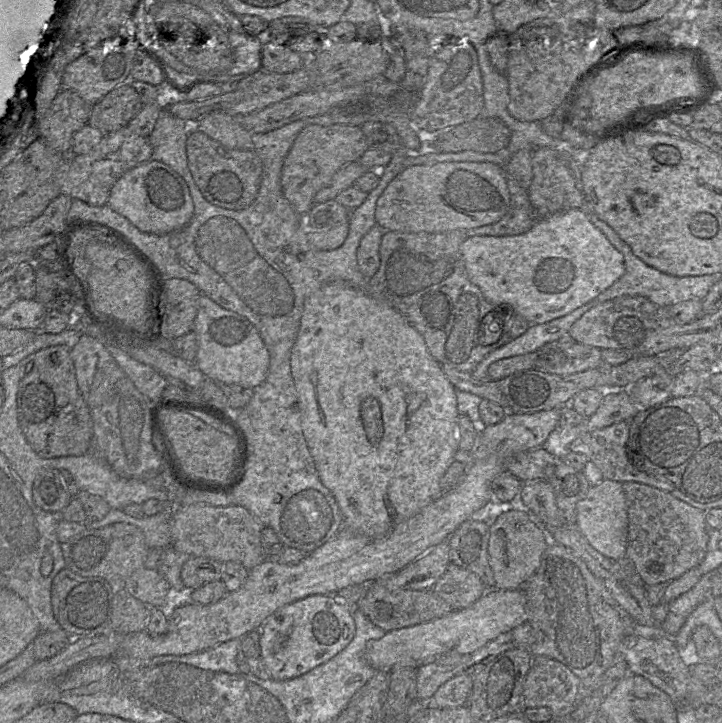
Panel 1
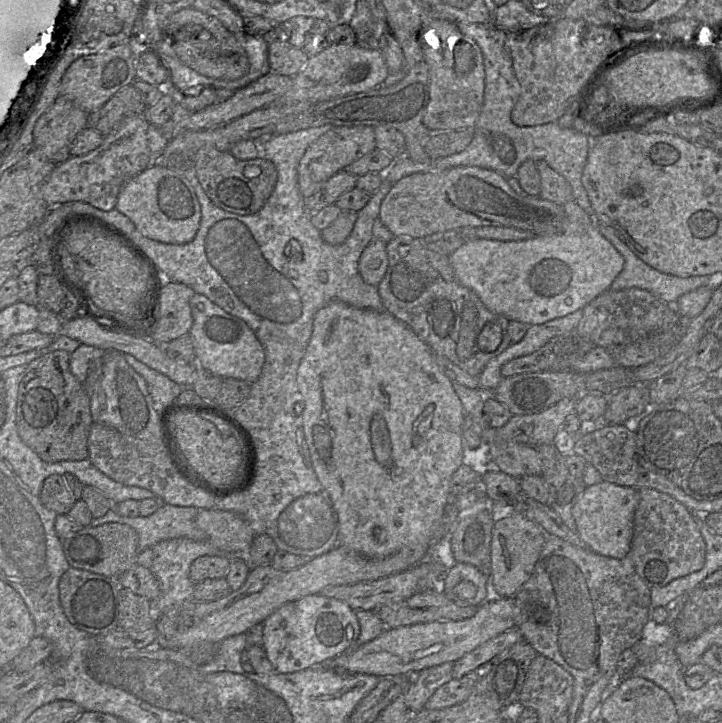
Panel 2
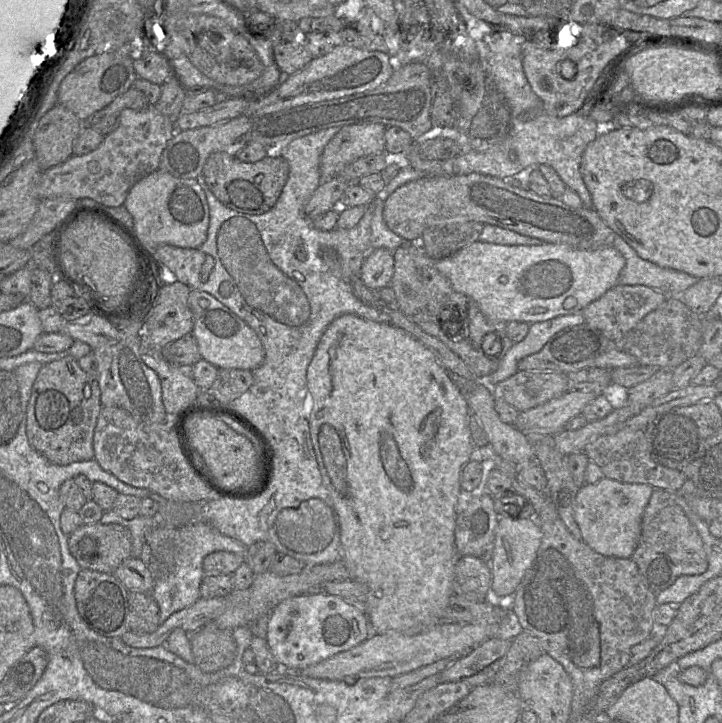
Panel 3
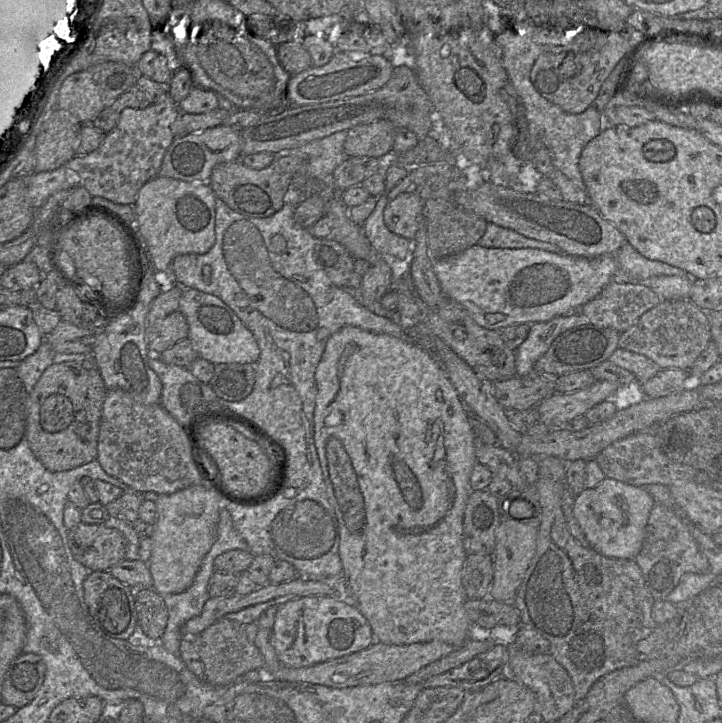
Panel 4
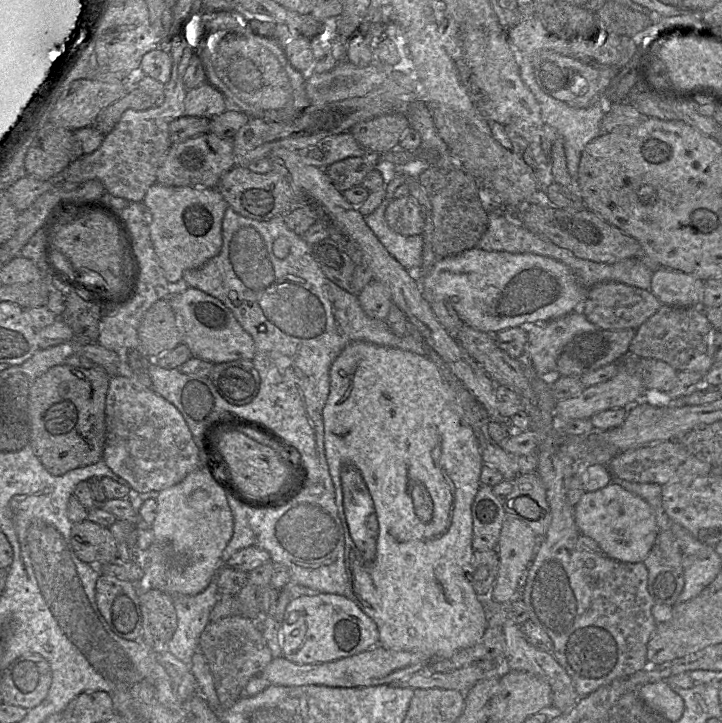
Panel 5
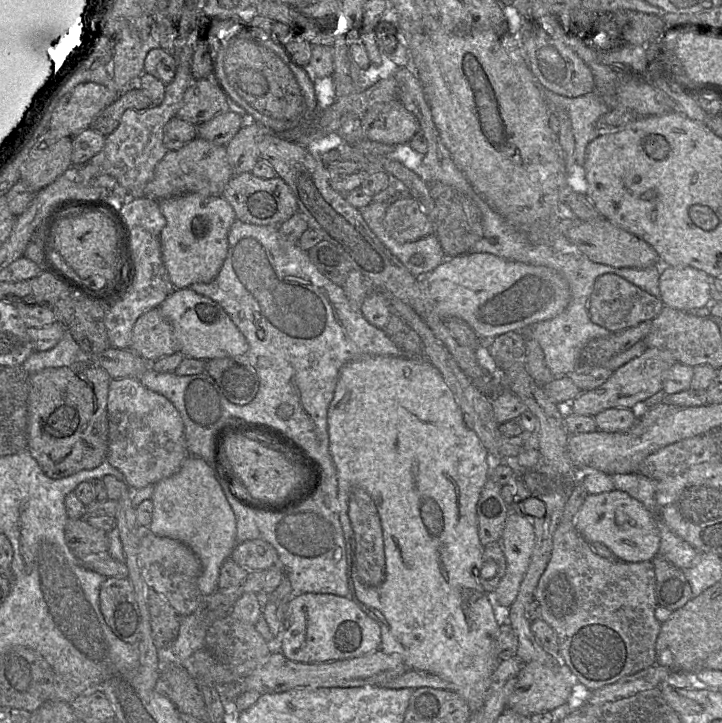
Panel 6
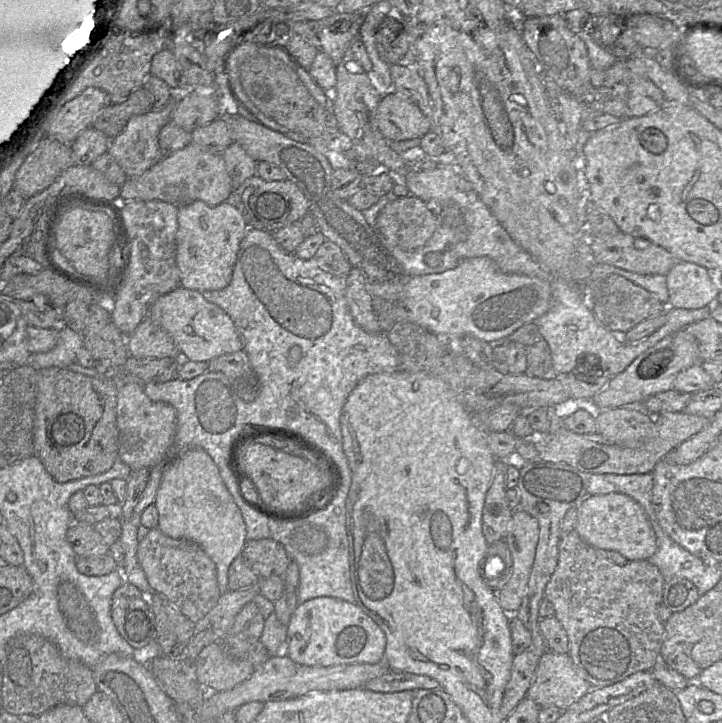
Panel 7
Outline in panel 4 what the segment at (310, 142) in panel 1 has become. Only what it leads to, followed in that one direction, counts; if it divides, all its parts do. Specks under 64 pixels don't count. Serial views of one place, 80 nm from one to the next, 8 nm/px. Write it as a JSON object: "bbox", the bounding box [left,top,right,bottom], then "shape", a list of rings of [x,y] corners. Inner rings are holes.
{"bbox":[344,120,397,158],"shape":[[[376,120],[347,130],[344,152],[350,157],[381,158],[392,151],[397,127],[388,120]]]}

